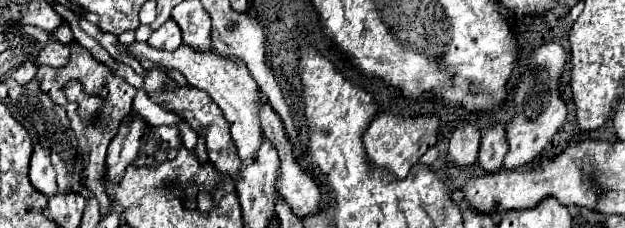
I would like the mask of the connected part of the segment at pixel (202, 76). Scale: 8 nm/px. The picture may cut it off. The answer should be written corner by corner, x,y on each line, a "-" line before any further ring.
132,42
130,46
118,44
116,48
118,48
118,52
126,54
128,58
150,60
154,64
178,70
192,86
196,86
200,90
206,90
208,96
224,112
224,118
230,124
230,134
232,134
232,140
238,146
238,156
240,158
254,156
254,152
258,150
260,138
262,138
262,128
260,128
260,120
258,120
258,86
256,86
254,78
250,76
248,68
242,64
242,60
236,60
234,56
224,58
216,52
200,52
200,50
196,50
188,44
182,44
172,52
154,50
146,42

